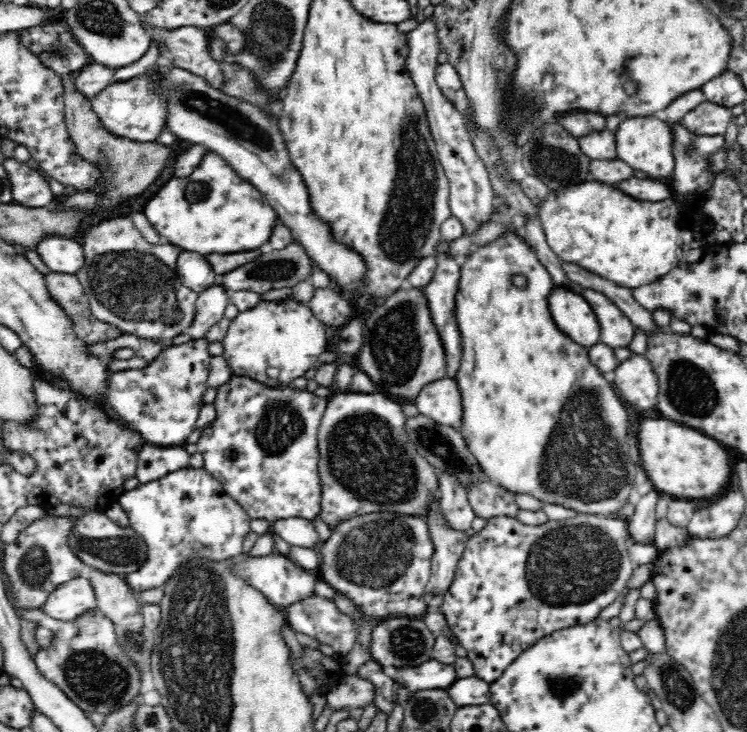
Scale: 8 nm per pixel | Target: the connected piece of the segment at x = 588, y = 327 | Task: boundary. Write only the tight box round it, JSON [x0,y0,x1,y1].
[548,287,600,348]

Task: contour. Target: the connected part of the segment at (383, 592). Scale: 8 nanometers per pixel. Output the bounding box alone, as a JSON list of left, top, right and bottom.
[316,511,434,621]

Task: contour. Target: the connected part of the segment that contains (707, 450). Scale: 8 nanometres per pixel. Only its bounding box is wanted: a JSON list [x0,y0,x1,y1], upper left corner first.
[638,418,730,500]

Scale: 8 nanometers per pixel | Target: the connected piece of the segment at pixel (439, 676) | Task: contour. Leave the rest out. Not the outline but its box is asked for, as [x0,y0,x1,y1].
[393,658,458,692]

